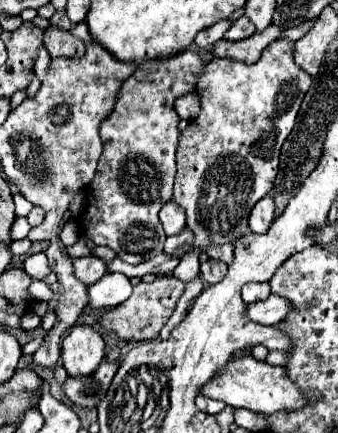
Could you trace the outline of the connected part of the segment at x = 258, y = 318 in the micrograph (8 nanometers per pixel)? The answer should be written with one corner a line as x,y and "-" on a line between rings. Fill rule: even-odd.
270,294
268,300
262,300
262,302
256,302
256,304
246,304
244,308
244,316
252,322
258,322
258,324
278,324
284,320
284,316
288,314
292,306
288,304
288,300
276,296
276,294

